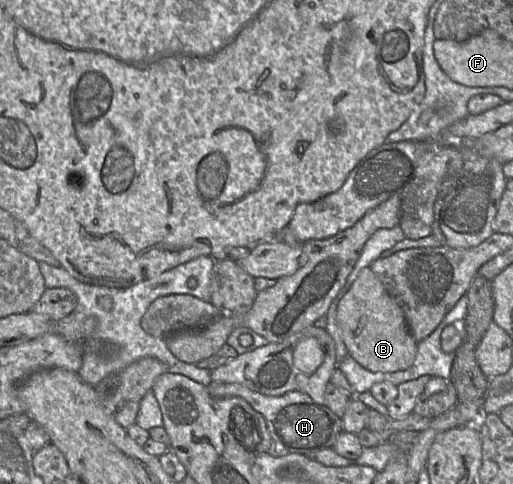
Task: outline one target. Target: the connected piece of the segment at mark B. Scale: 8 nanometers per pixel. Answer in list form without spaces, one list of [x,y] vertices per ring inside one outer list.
[[[370,266],[360,271],[344,295],[339,295],[336,319],[348,355],[363,368],[371,372],[397,372],[413,365],[418,342],[408,328],[402,308]]]

